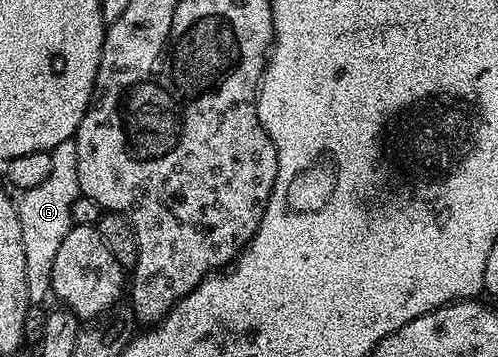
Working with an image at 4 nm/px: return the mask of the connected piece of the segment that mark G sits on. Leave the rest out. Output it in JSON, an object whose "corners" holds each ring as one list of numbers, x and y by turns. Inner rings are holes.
{"corners":[[70,140,59,144,51,151,51,176,39,184,39,188,31,188,20,195,16,203,19,224,23,228,23,256,25,257,25,267,27,268,27,292,30,303,41,304,50,297,53,285,51,284,51,268,55,268,55,255,63,245,63,240,67,232,73,229,73,205,81,194,79,188,79,152,76,141]]}

